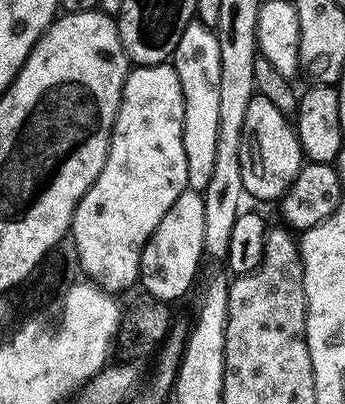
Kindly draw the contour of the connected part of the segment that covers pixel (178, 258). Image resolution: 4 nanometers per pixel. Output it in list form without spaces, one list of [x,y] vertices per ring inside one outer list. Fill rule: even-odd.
[[[192,23],[188,30],[180,37],[180,46],[176,46],[172,57],[172,63],[176,74],[180,78],[180,90],[184,94],[184,154],[188,158],[188,182],[187,190],[172,202],[168,214],[160,218],[160,226],[148,238],[148,242],[142,251],[140,258],[140,270],[138,279],[144,292],[156,299],[167,302],[175,302],[194,284],[198,276],[198,267],[204,259],[203,248],[205,246],[204,236],[204,196],[201,191],[208,186],[212,178],[212,170],[216,167],[216,144],[220,134],[220,42],[215,29],[209,28],[207,24]]]

